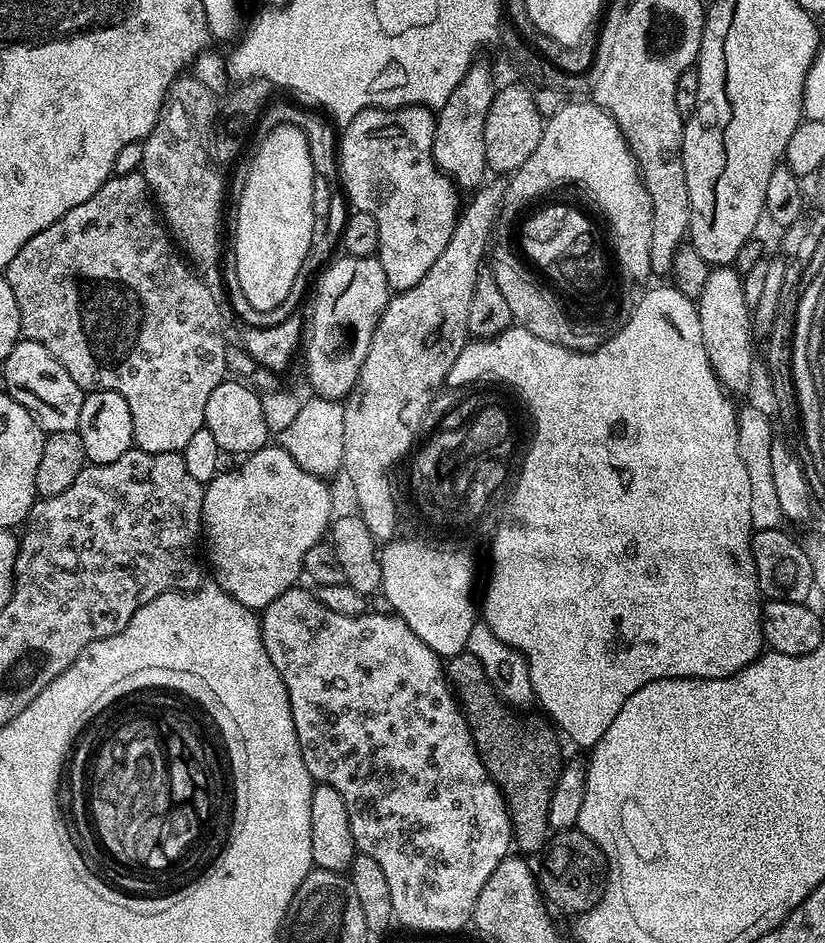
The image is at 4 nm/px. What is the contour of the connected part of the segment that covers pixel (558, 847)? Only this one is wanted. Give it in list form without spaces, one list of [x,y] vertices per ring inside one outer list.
[[[578,830],[556,832],[553,835],[552,845],[544,852],[544,865],[538,868],[538,883],[540,891],[547,903],[553,909],[561,908],[564,912],[576,912],[583,914],[595,906],[602,898],[606,883],[606,861],[600,847],[589,836]]]

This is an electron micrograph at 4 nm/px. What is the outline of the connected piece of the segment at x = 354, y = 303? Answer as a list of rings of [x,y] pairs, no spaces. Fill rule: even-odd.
[[[341,255],[341,260],[333,259],[319,273],[320,285],[316,288],[316,297],[312,300],[312,317],[306,320],[306,335],[302,341],[302,360],[304,356],[304,372],[312,383],[312,388],[321,400],[343,401],[356,384],[358,374],[362,370],[362,362],[366,362],[366,350],[370,350],[370,338],[374,338],[374,330],[380,321],[380,315],[386,310],[390,299],[390,289],[386,282],[386,270],[376,256]]]

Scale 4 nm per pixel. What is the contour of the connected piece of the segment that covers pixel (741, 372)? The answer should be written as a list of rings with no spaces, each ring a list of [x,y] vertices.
[[[732,266],[713,267],[708,273],[706,284],[702,286],[702,294],[695,301],[698,322],[702,326],[703,359],[729,393],[746,391],[752,380],[752,332],[754,333],[750,296],[748,300],[744,284],[734,269]]]

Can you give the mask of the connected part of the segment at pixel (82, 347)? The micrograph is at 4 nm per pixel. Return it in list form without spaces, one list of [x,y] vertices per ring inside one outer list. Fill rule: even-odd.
[[[131,172],[125,176],[113,175],[86,202],[71,208],[62,218],[58,218],[42,234],[34,234],[18,254],[3,269],[2,275],[10,282],[10,290],[14,290],[14,302],[18,302],[20,330],[25,340],[42,342],[62,366],[66,366],[66,374],[78,382],[85,390],[110,390],[122,394],[126,398],[126,406],[130,406],[130,414],[134,422],[132,435],[135,447],[162,454],[163,452],[183,453],[186,442],[199,428],[204,427],[206,401],[214,394],[214,386],[226,379],[224,372],[228,368],[228,352],[224,349],[224,316],[220,313],[220,304],[216,296],[195,276],[197,273],[190,267],[189,261],[182,255],[174,243],[149,191],[143,172]]]

